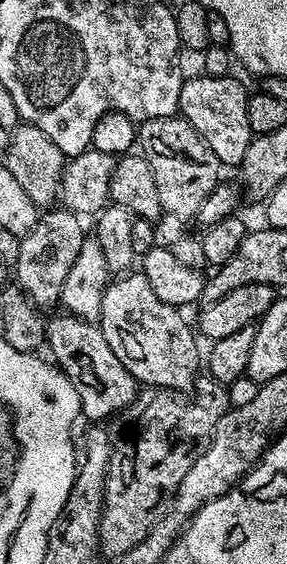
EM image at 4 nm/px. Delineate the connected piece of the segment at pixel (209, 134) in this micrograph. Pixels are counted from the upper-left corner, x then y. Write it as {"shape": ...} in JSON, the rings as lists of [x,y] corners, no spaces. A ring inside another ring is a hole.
{"shape":[[[197,74],[183,83],[180,90],[180,102],[178,103],[178,112],[183,120],[190,123],[208,142],[212,154],[216,154],[219,165],[234,164],[241,165],[244,154],[248,150],[252,133],[248,126],[248,110],[246,101],[248,91],[240,81],[234,80],[233,75],[229,76],[208,76]]]}

